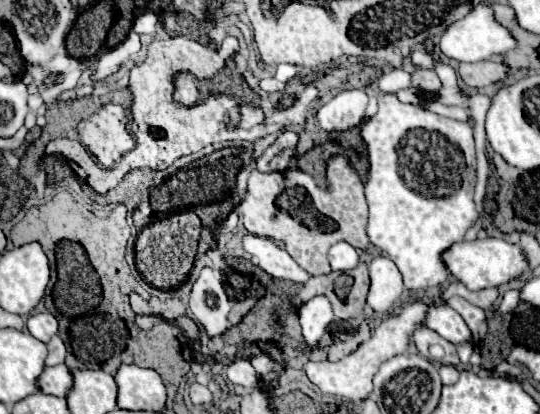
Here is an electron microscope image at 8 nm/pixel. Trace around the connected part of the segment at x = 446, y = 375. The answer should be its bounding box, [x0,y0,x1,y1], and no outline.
[439,366,459,386]

